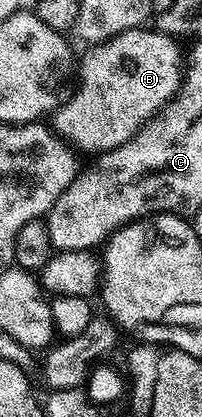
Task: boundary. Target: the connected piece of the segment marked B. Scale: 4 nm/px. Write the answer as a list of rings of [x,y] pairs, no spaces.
[[[138,28],[90,45],[86,49],[89,51],[79,58],[81,83],[78,84],[77,91],[70,98],[68,95],[52,115],[51,126],[57,137],[78,151],[86,150],[89,156],[103,154],[131,141],[138,130],[173,99],[180,86],[183,54],[180,54],[177,42],[176,37],[162,34],[156,28]]]

